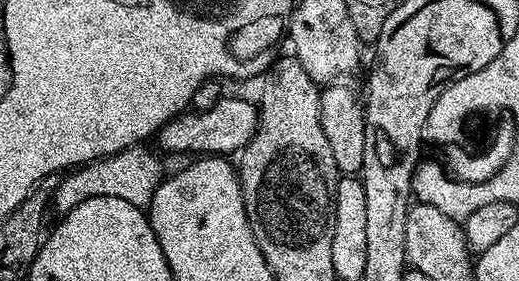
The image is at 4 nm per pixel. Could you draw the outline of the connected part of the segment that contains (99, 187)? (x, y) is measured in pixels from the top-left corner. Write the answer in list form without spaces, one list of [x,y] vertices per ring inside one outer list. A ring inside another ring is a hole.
[[[131,146],[128,150],[121,150],[106,158],[96,158],[84,166],[70,169],[64,175],[59,188],[53,194],[51,206],[57,209],[58,215],[71,212],[75,204],[83,204],[83,200],[91,200],[91,196],[115,196],[119,200],[127,200],[127,204],[145,208],[155,196],[159,184],[163,180],[161,162],[152,149],[145,150],[141,146]]]

